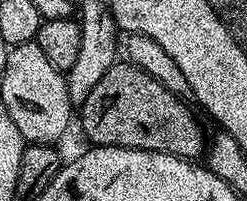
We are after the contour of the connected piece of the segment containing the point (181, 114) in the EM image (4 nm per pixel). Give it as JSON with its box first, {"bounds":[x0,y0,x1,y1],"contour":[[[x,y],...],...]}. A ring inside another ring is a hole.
{"bounds":[81,62,205,158],"contour":[[[116,62],[93,86],[89,98],[81,106],[83,112],[83,132],[91,139],[95,146],[117,146],[118,148],[136,148],[137,150],[149,150],[160,152],[170,156],[182,156],[184,158],[199,158],[205,152],[205,139],[195,116],[183,105],[184,101],[175,96],[157,78],[149,78],[145,70],[130,62]]]}

